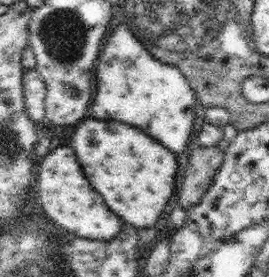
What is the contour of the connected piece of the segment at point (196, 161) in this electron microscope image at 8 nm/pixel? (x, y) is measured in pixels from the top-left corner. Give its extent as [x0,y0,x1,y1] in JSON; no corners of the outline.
[177,146,225,210]

